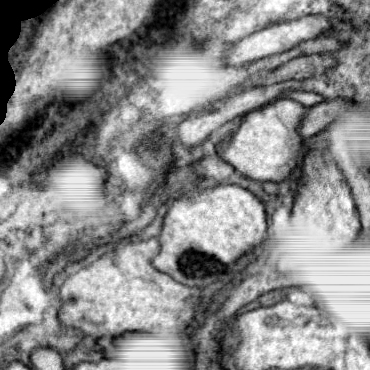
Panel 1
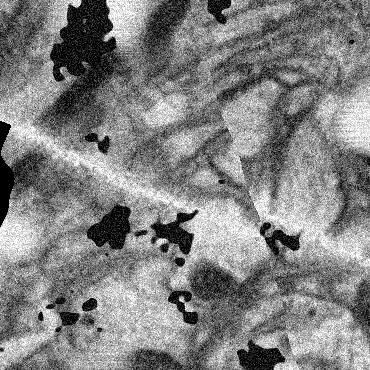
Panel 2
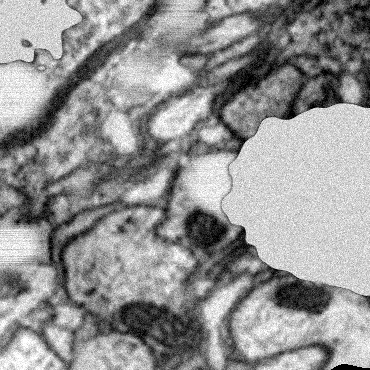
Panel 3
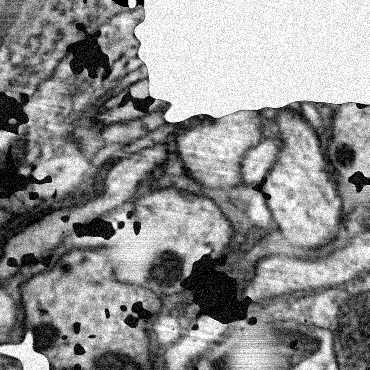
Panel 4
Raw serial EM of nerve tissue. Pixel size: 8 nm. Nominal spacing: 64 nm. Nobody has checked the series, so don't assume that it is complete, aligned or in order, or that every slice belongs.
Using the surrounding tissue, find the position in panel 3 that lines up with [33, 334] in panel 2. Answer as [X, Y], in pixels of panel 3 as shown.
[32, 290]

